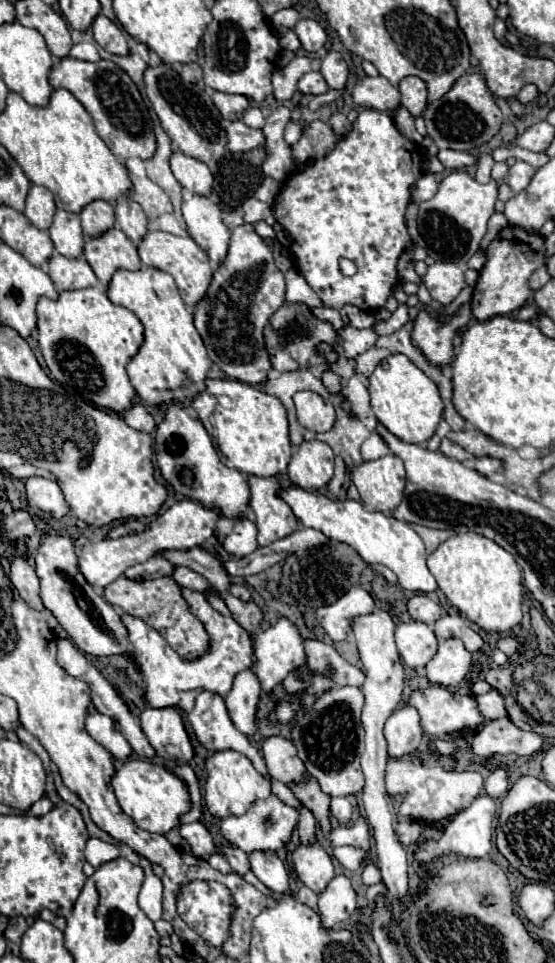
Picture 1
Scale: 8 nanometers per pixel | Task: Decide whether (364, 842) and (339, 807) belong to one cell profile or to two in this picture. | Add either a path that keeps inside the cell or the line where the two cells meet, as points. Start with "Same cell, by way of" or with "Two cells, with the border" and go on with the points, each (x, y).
Two cells, with the border (334, 824), (342, 826), (349, 825), (349, 823), (353, 822), (355, 818)

